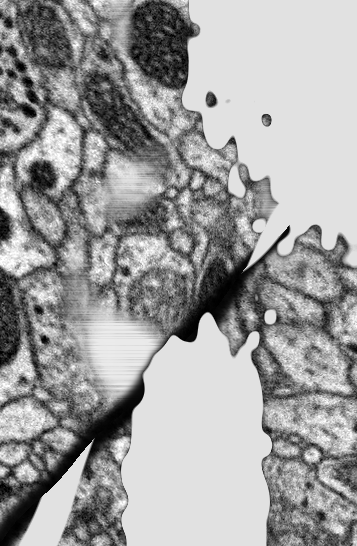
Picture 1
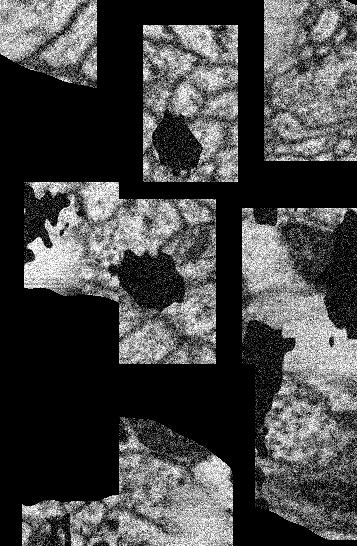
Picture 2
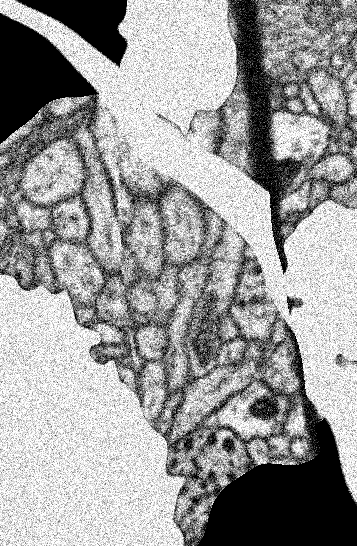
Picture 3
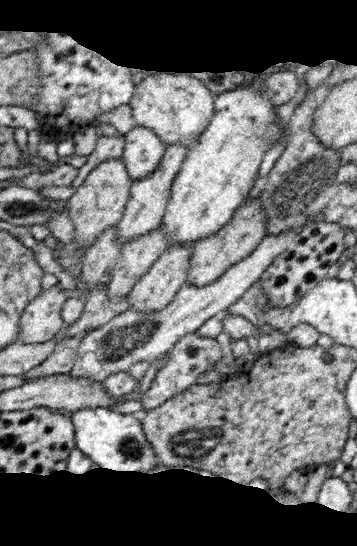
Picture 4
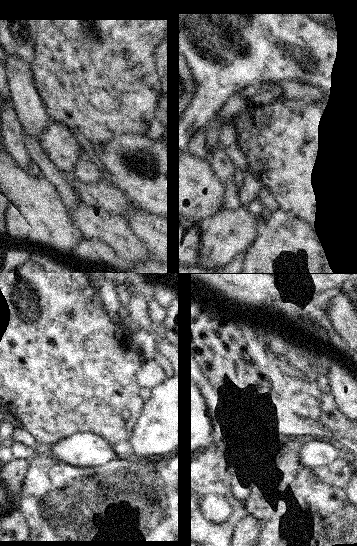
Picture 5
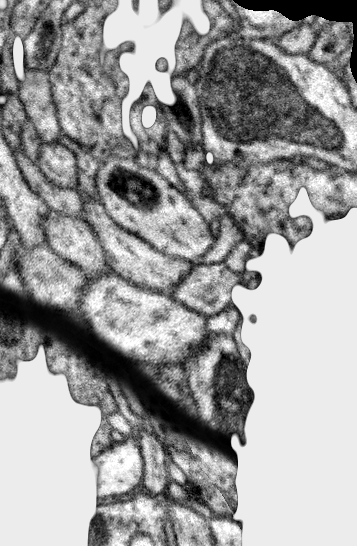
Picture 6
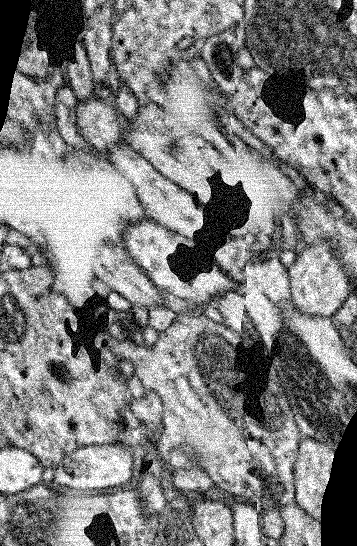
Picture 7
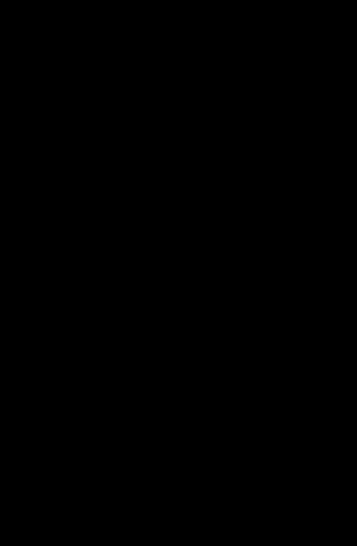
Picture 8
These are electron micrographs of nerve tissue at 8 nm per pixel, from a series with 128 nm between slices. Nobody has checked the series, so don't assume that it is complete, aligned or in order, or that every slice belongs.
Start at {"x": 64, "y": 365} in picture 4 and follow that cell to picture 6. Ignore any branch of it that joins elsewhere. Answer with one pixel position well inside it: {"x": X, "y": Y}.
{"x": 13, "y": 114}

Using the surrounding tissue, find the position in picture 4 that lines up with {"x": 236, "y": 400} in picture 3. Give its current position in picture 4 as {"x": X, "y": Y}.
{"x": 99, "y": 413}

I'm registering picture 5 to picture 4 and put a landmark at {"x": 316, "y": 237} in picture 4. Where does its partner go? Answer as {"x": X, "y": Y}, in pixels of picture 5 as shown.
{"x": 262, "y": 378}

